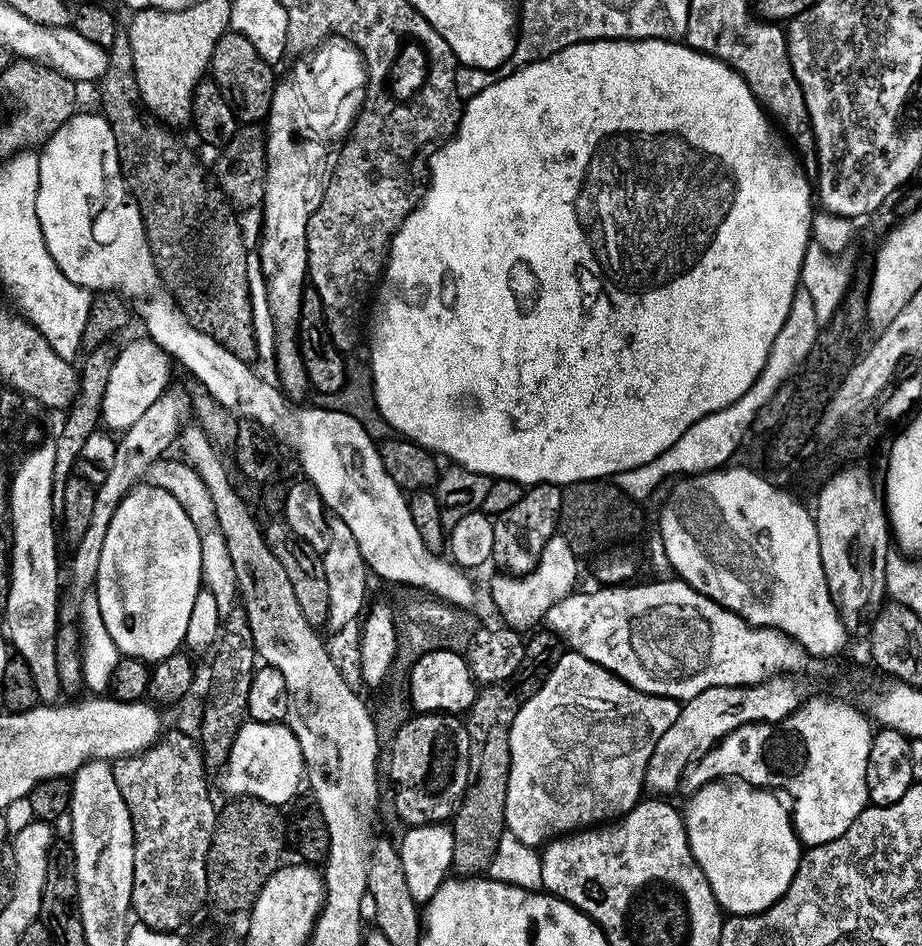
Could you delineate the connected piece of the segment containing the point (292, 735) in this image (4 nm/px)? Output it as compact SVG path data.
M250 720L242 728L236 744L232 748L226 767L228 776L222 782L226 792L232 792L237 782L246 782L249 778L258 782L268 793L269 799L276 805L282 806L296 794L299 774L296 772L296 761L301 760L305 753L305 743L295 730L286 725L285 721L261 722Z

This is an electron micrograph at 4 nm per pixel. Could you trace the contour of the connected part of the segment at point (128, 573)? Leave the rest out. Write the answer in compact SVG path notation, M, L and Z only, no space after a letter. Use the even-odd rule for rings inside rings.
M145 482L134 488L125 499L128 504L118 508L114 514L98 557L100 569L94 572L94 597L100 603L98 613L120 652L125 657L155 666L185 647L194 604L204 588L202 538L182 502L166 489Z

